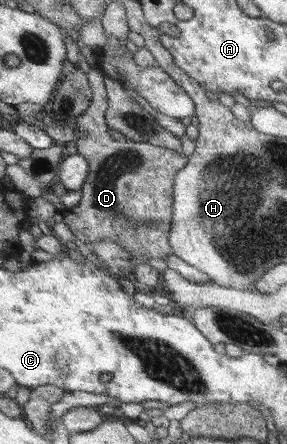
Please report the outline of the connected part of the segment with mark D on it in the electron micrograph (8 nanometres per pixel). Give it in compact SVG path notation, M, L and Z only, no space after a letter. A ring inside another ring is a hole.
M91 68L87 73L89 86L93 88L91 106L78 116L72 123L77 135L84 132L83 139L76 139L78 152L90 160L90 175L82 191L79 206L66 209L63 213L63 222L70 228L72 234L86 244L101 243L105 239L119 241L127 251L139 259L165 258L172 252L170 234L175 214L175 180L176 176L185 167L189 159L179 151L169 150L167 147L153 143L136 142L127 139L119 142L116 135L111 136L111 128L107 127L104 118L107 108L107 84L103 83L102 71Z

